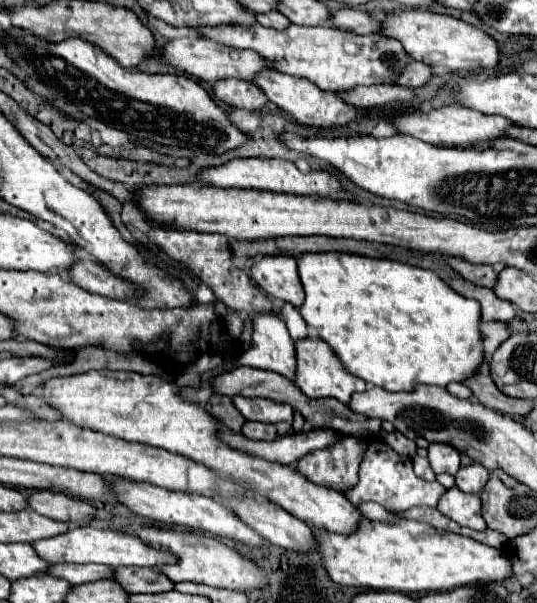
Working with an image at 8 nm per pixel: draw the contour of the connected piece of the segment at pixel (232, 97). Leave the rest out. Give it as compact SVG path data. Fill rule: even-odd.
M237 78L217 80L213 84L213 96L221 100L223 104L229 104L233 108L251 110L251 112L259 112L267 106L265 94L253 82L237 80Z

